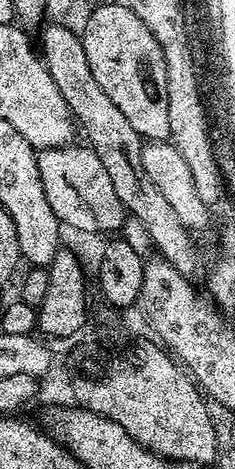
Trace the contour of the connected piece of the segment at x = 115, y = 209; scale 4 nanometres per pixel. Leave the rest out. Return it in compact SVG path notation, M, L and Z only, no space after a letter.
M76 146L45 147L37 154L38 173L42 173L46 201L50 201L50 209L54 209L65 228L73 227L88 235L100 235L103 231L119 232L126 222L126 212L118 193L114 193L114 184L92 148Z

